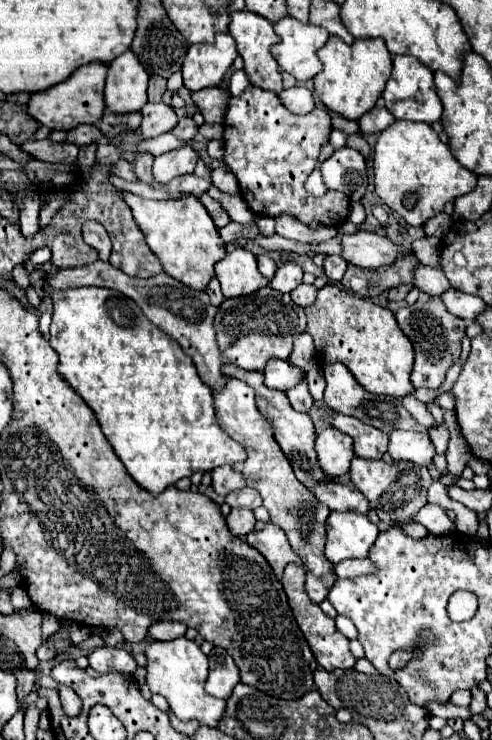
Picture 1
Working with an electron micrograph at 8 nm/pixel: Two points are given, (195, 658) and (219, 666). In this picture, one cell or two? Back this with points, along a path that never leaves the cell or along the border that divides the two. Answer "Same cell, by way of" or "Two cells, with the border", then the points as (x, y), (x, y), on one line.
Two cells, with the border (208, 656), (209, 674), (205, 683), (206, 692), (226, 701)

